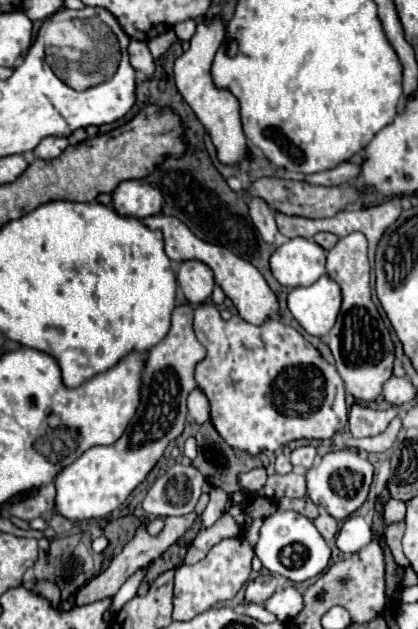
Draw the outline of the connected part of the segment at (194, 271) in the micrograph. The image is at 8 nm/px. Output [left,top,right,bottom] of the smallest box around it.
[177,260,215,306]

